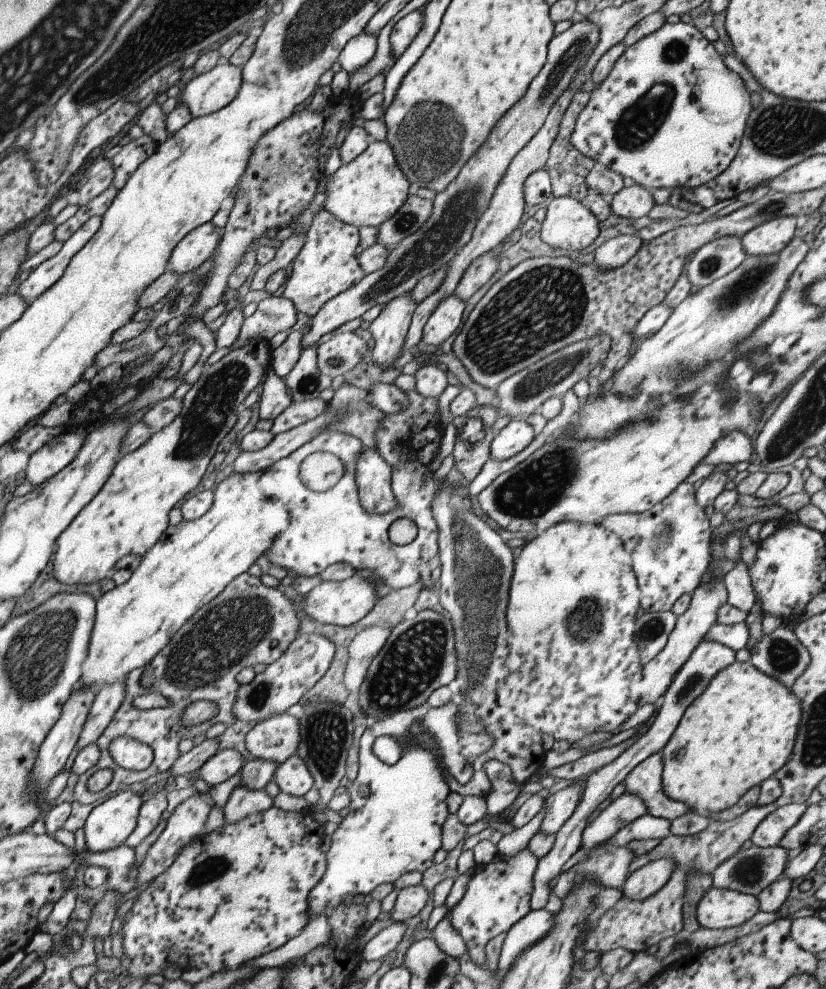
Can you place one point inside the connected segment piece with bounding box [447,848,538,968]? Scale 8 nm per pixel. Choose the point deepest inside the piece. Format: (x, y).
(497, 895)

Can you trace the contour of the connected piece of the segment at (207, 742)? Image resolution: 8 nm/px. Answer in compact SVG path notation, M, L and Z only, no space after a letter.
M217 738L204 739L188 752L180 754L169 768L171 777L167 779L167 783L171 783L173 778L177 778L177 776L185 776L185 774L197 771L208 758L211 758L218 751L219 744L217 742L219 742Z

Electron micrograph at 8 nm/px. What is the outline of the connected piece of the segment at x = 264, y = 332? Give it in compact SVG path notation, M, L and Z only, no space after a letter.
M269 296L257 303L255 312L245 317L238 335L238 343L250 339L269 341L275 334L291 328L297 312L293 303L283 296Z

